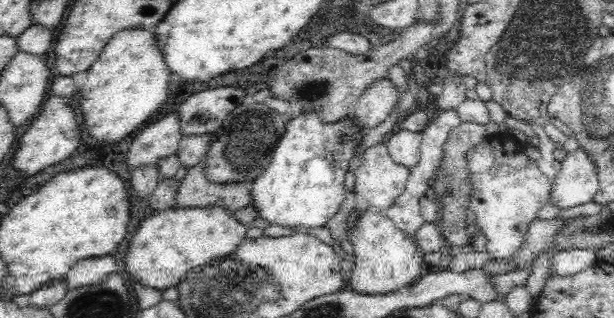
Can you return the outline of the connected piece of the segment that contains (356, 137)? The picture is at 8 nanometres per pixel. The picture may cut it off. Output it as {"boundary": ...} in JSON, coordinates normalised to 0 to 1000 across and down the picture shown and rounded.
{"boundary":[[[497,346],[463,390],[458,434],[443,472],[441,509],[410,579],[409,616],[422,679],[438,698],[471,714],[518,714],[526,711],[555,654],[562,629],[562,550],[567,541],[572,497],[581,484],[594,440],[599,403],[585,393],[583,374],[567,362],[546,384],[529,384],[521,346]]]}

